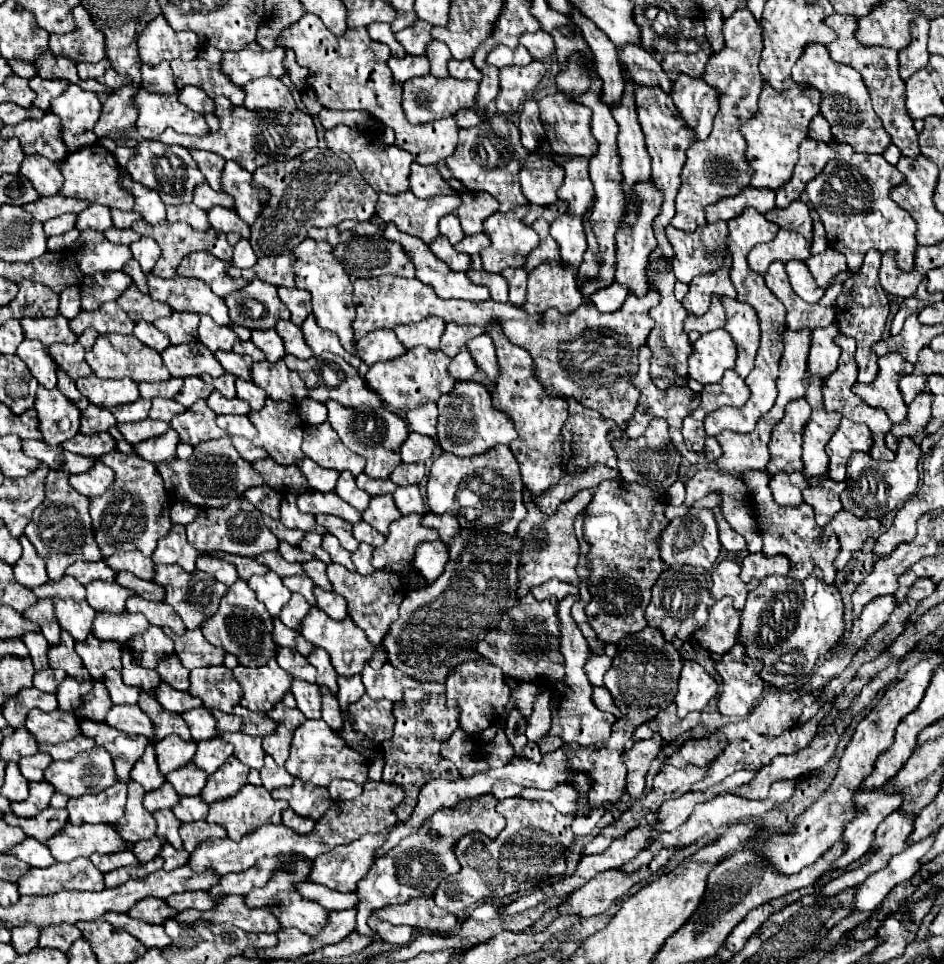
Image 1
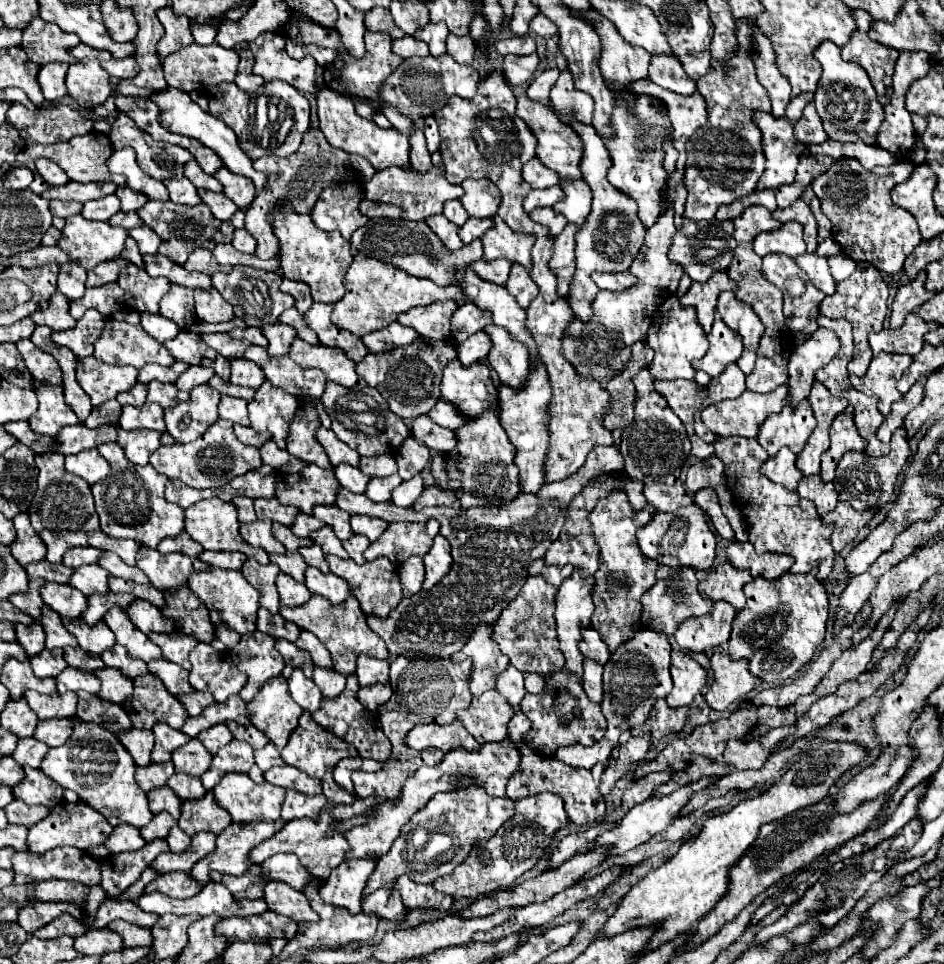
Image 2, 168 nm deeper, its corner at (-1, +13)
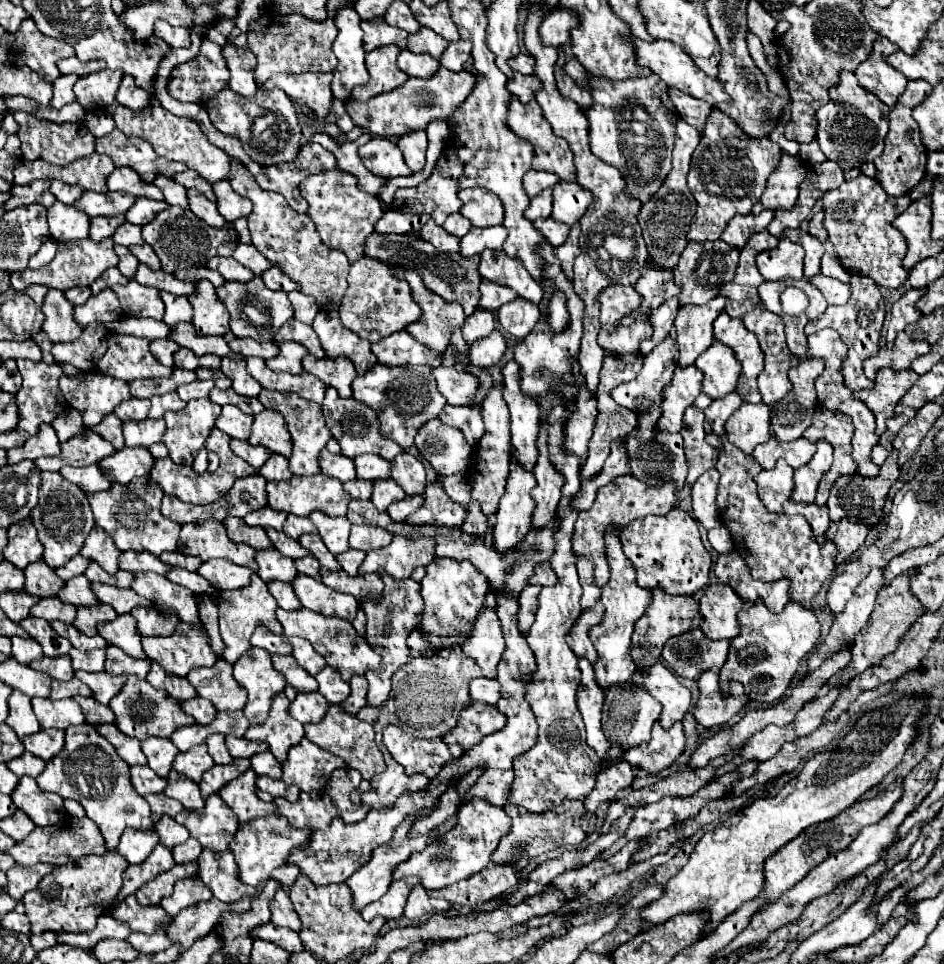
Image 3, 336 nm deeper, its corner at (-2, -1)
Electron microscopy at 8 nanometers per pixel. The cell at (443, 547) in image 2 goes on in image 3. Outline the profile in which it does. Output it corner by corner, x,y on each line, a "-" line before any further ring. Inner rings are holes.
435,558
427,566
427,574
421,580
421,596
425,600
425,618
421,622
423,640
431,650
453,650
467,642
473,632
479,610
485,606
489,592
489,580
469,560

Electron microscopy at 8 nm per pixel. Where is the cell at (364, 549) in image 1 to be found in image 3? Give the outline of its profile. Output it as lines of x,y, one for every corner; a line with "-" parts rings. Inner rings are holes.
347,550
347,552
343,552
343,554
337,556
337,562
341,564
341,568
343,568
347,574
353,576
353,574
357,574
363,558
365,558
365,554
363,554
361,550

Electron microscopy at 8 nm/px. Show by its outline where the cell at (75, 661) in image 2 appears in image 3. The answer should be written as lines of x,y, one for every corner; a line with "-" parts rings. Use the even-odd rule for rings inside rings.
99,648
99,650
89,650
89,652
81,652
81,650
71,650
71,660
73,660
73,670
85,670
85,672
101,672
103,670
103,662
105,662
105,650
107,648

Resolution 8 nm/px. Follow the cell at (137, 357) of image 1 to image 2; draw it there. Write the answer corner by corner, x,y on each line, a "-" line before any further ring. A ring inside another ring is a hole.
108,320
102,336
94,344
92,356
104,364
128,364
134,368
142,368
148,362
162,366
174,362
166,348
148,336
142,326
118,320

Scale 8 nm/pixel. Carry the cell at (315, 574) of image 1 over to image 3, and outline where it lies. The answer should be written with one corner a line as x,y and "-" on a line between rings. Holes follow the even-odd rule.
305,556
305,558
295,560
295,568
299,574
305,574
305,576
319,580
319,562
313,556

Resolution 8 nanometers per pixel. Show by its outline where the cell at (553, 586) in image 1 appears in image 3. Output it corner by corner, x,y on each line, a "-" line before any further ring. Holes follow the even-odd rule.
541,562
535,566
533,576
529,578
529,584
539,584
539,586
553,586
555,584
555,572
551,570
549,562

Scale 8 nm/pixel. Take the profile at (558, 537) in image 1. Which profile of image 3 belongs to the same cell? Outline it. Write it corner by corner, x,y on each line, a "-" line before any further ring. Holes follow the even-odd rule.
619,476
611,484
599,488
597,498
589,510
583,510
579,514
579,522
575,524
575,540
573,540
573,550
577,556
585,556
591,562
595,562
595,584
603,586
609,580
609,566
607,566
607,556
605,556
605,532
609,526
619,526
623,528
627,522
635,518
643,518
647,514
667,514
675,506
675,482
665,482
659,488
647,486
645,482
637,480
635,476

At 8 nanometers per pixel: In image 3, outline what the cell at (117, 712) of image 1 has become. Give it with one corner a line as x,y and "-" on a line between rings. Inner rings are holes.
77,670
75,676
93,690
93,698
101,704
107,704
115,694
119,694
119,690
123,688
123,682
127,680
123,676
111,676
107,672
91,674
91,672
83,672
83,670

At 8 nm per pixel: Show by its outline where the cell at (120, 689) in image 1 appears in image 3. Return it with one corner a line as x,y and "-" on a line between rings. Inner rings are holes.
117,646
107,648
107,660
105,660
105,672
109,674
135,674
137,678
145,678
147,670
151,668
151,660
139,660
131,658

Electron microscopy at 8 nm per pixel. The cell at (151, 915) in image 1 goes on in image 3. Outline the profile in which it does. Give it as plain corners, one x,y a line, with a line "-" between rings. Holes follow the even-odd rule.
199,876
185,878
185,880
175,882
173,894
161,902
161,908
169,916
177,916
183,908
193,906
193,904
197,904
201,900
209,900
209,898
211,898
211,890

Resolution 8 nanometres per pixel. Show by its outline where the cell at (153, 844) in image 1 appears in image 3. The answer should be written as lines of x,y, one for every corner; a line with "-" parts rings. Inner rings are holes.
163,816
155,824
155,830
161,836
161,844
169,846
169,848
173,848
177,844
183,844
189,838
189,832
181,824
177,824
171,816

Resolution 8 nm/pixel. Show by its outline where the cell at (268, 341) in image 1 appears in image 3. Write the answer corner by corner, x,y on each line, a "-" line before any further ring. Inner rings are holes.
283,342
283,344
279,344
279,348
281,348
279,356
267,360
267,366
269,366
273,372
301,374
301,372
303,372
301,360
303,360
303,356
307,354
307,348
305,348
303,344
297,344
297,342

